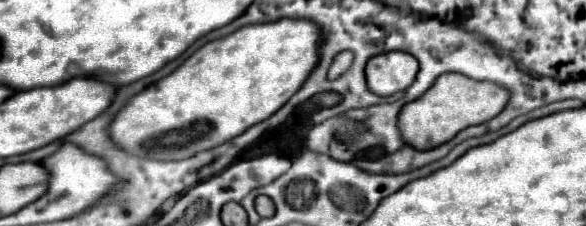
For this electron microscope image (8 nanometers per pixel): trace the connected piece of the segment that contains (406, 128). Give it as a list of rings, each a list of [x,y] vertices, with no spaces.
[[[449,72],[437,78],[437,82],[421,96],[417,102],[409,102],[401,110],[401,134],[405,142],[417,150],[437,148],[451,138],[455,138],[463,128],[483,124],[495,118],[507,104],[511,92],[501,84],[493,82],[477,82],[467,78],[465,74]]]

